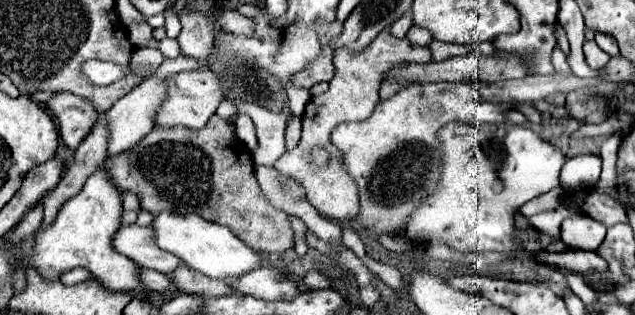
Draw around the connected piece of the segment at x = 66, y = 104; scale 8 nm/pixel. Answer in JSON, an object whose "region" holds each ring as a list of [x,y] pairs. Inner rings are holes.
{"region":[[[59,93],[47,101],[47,107],[59,123],[61,139],[73,151],[85,139],[87,131],[91,131],[91,127],[99,121],[99,111],[91,107],[91,101],[71,93]]]}

